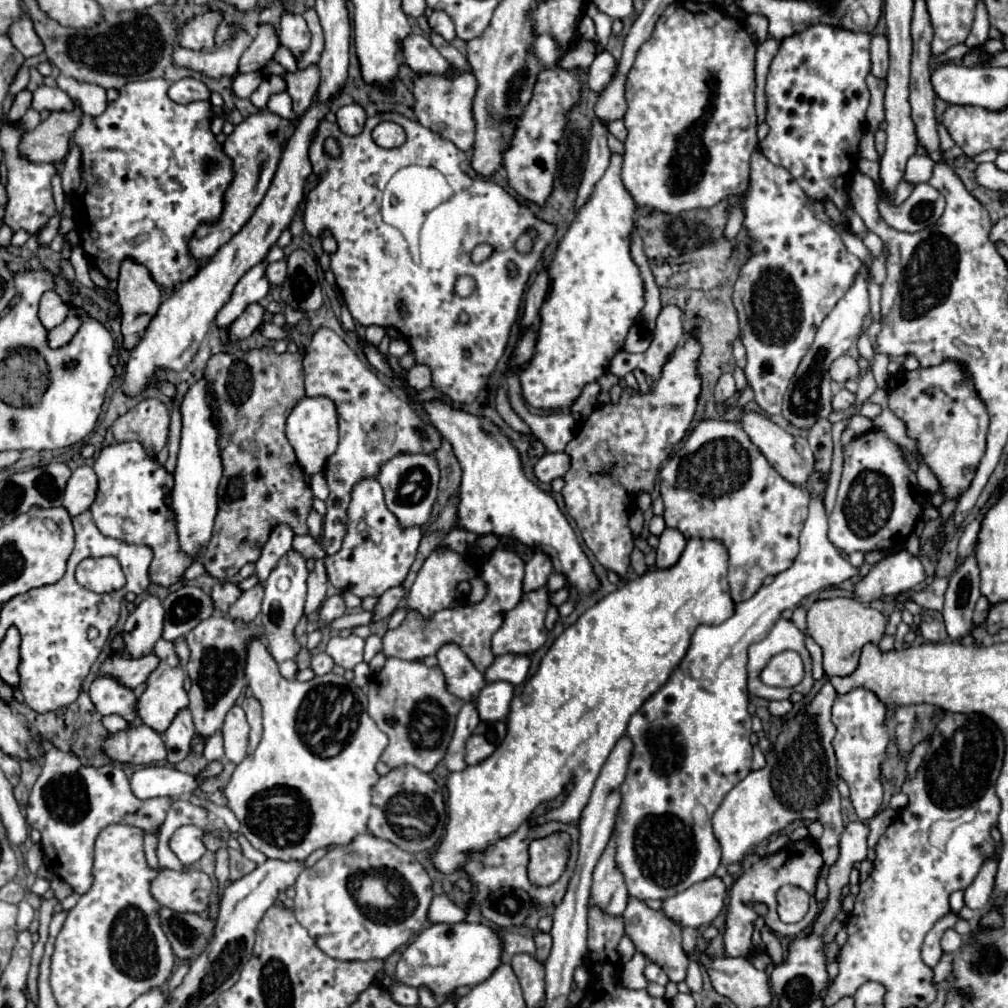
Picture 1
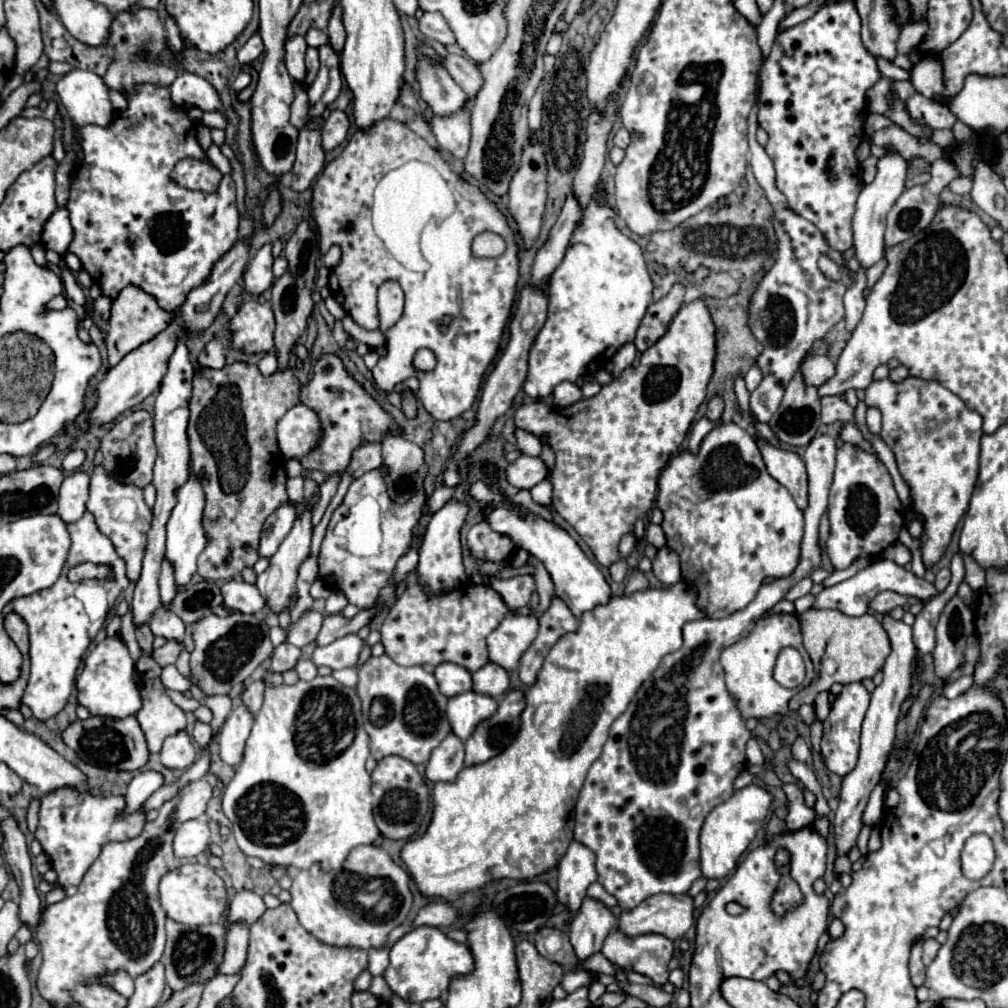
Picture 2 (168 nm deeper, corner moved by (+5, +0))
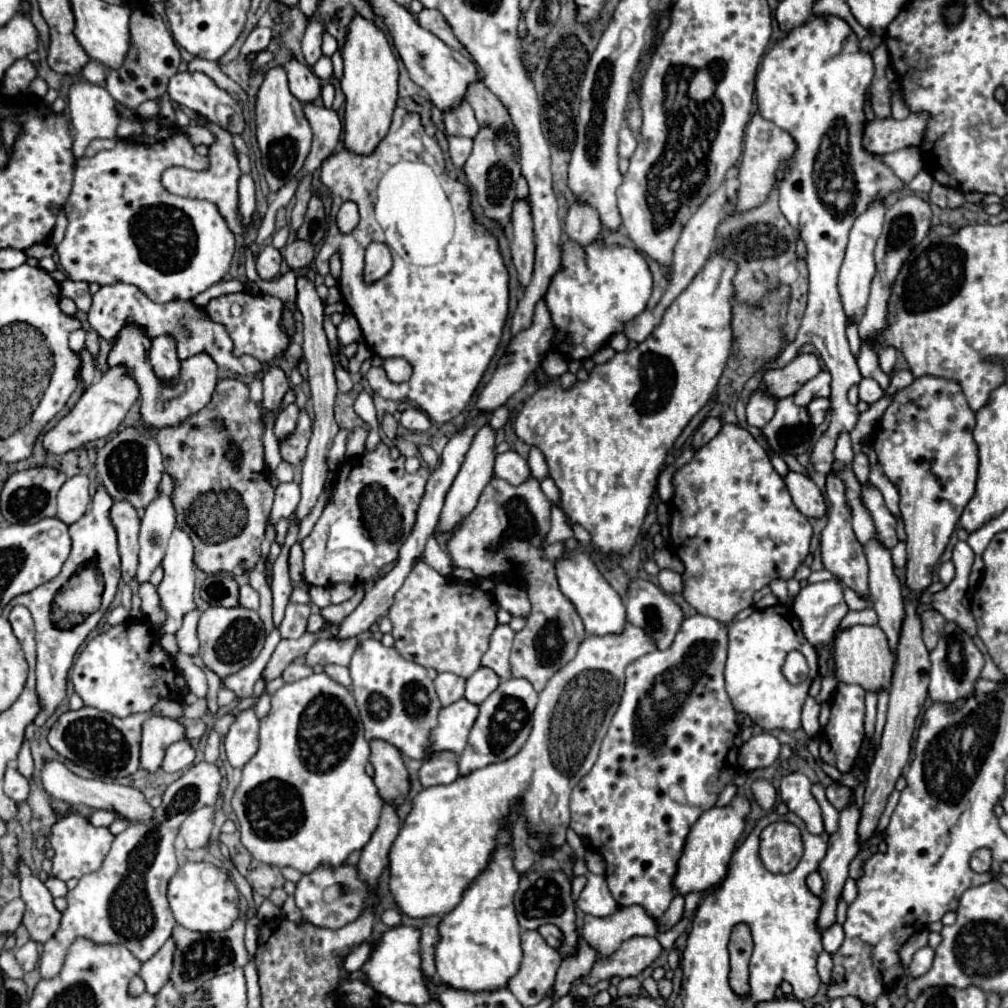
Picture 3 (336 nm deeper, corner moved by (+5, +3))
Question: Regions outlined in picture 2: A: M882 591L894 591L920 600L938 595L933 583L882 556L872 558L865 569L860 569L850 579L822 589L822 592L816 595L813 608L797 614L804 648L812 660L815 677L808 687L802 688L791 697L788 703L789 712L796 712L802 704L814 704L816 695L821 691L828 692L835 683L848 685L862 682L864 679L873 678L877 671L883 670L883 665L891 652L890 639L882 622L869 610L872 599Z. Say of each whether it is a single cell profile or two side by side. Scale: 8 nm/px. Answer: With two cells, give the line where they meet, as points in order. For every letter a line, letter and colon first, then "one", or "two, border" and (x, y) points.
A: two, border (813, 608), (836, 608), (845, 614), (856, 616), (869, 611)

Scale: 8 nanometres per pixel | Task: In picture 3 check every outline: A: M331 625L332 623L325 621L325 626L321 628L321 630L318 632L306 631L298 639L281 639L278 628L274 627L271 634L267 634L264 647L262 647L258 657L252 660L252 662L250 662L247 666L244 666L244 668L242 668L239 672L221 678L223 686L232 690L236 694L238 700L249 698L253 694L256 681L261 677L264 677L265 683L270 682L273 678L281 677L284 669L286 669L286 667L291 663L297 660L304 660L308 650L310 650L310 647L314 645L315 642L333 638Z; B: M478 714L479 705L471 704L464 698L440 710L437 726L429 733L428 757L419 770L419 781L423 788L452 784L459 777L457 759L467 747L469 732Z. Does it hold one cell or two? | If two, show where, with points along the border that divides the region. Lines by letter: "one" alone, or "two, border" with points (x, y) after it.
A: two, border (280, 638), (263, 667), (261, 676)
B: two, border (428, 756), (438, 751), (449, 751), (457, 758)

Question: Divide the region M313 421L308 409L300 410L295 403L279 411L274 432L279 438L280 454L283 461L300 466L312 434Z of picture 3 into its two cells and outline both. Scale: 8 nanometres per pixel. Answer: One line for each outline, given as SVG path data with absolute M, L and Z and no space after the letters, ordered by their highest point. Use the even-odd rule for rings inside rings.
M295 403L288 404L286 408L279 411L274 426L275 436L279 440L283 440L285 436L288 436L288 433L292 433L293 428L296 428L299 412L301 410Z
M308 409L299 412L296 428L279 440L280 454L283 461L293 466L300 466L304 461L305 452L312 434L313 421Z

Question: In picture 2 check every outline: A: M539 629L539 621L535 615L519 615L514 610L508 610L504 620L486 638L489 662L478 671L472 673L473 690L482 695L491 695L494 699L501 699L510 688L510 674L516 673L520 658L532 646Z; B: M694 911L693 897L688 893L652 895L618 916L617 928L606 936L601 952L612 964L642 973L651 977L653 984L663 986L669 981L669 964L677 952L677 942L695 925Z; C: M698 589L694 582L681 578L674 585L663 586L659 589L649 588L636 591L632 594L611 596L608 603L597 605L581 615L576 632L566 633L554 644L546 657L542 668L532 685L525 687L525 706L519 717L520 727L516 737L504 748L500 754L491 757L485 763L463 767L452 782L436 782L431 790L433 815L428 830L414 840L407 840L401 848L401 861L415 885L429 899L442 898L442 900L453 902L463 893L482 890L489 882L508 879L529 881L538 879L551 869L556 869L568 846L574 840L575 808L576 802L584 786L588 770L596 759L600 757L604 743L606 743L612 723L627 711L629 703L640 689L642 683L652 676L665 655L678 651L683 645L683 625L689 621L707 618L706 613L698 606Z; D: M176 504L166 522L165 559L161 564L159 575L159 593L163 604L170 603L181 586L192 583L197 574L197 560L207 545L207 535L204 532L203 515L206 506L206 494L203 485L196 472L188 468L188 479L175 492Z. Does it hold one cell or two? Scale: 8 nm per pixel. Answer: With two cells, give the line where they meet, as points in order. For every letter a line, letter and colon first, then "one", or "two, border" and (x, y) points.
A: two, border (489, 662), (495, 662), (511, 673)
B: two, border (617, 928), (619, 927), (628, 936), (642, 933), (659, 933), (676, 943)
C: one
D: two, border (165, 559), (174, 569), (175, 585), (178, 588)

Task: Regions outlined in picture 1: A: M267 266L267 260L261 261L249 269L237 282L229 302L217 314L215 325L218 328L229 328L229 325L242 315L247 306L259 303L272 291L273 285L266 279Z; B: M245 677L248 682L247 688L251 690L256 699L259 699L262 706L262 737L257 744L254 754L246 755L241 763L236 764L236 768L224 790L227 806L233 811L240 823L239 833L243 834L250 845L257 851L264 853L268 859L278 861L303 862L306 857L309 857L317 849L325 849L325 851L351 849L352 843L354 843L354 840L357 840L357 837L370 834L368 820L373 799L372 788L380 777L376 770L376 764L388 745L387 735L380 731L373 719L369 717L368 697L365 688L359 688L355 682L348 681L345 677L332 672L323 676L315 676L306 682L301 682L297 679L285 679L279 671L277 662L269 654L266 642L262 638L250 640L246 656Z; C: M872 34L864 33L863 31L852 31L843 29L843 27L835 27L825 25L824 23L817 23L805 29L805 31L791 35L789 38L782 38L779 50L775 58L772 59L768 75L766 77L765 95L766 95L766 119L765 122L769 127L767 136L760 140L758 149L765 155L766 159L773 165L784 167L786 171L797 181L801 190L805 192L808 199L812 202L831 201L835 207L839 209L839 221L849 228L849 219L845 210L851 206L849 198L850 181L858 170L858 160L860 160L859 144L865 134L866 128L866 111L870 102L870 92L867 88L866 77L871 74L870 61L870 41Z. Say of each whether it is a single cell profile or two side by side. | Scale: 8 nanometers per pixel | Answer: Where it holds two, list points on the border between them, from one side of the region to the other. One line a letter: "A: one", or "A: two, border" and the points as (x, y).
A: one
B: one
C: one

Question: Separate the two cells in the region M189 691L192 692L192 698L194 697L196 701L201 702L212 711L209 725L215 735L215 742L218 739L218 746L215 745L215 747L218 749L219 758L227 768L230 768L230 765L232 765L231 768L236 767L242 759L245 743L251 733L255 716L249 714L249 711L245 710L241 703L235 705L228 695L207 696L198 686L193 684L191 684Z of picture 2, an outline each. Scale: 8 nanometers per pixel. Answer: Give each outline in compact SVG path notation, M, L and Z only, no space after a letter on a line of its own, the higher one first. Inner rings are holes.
M191 684L190 690L192 692L192 698L201 702L212 711L212 719L210 720L210 727L214 735L219 734L221 726L226 722L226 718L230 713L230 710L234 707L235 703L228 695L213 695L207 696L198 688L198 686Z
M238 703L230 710L219 734L215 735L215 742L218 739L218 746L215 745L218 756L227 768L230 768L230 765L234 768L240 764L254 718L255 716L249 714L249 711Z

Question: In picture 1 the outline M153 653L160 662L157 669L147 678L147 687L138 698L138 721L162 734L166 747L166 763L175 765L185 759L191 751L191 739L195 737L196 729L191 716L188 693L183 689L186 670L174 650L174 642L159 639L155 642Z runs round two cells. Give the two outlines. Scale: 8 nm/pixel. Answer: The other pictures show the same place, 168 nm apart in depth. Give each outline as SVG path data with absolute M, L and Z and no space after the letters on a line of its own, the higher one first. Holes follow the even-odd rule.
M159 639L155 642L152 652L157 655L160 662L157 669L147 678L145 692L138 698L138 721L162 734L167 731L177 713L188 708L188 693L183 689L183 681L187 674L176 655L174 642Z
M190 708L179 711L171 725L162 733L166 747L166 763L175 765L185 759L191 751L191 739L195 737L194 727Z

